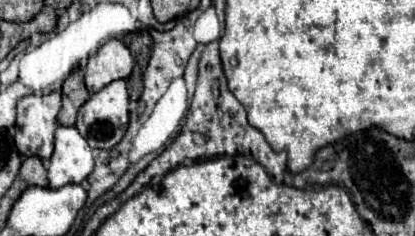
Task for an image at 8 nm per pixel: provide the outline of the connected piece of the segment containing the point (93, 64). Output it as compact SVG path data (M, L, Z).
M111 39L99 51L89 57L87 69L85 69L85 85L89 93L101 91L101 87L117 81L127 79L133 71L133 57L129 49L119 41Z

